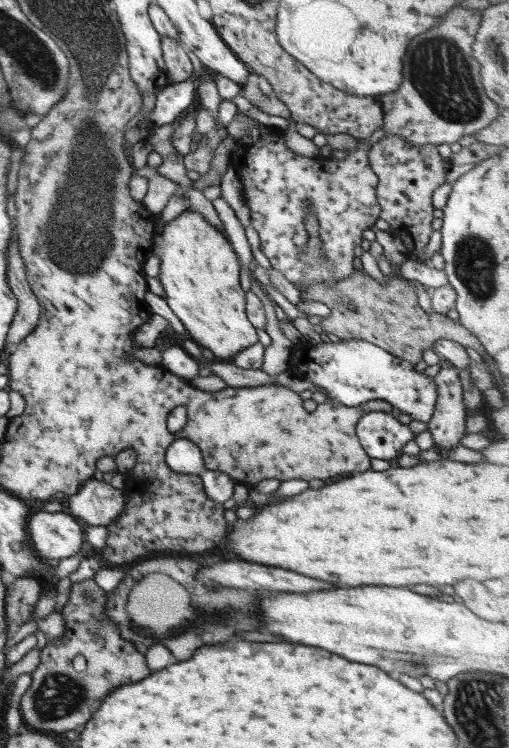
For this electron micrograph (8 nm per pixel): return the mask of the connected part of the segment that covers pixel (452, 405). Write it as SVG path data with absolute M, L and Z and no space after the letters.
M441 355L439 364L441 369L433 378L438 387L438 400L427 422L427 430L432 434L436 449L444 453L460 446L460 440L467 434L468 412L464 406L459 370L452 364L448 366L448 361Z

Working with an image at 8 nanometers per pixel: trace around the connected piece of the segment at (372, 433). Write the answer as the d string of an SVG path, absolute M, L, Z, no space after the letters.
M389 408L363 414L357 422L356 434L366 454L370 458L380 458L380 460L390 460L400 456L402 447L415 437L408 425L402 424L398 418L395 418Z

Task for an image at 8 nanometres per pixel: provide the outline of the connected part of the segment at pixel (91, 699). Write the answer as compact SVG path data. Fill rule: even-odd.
M93 578L86 579L72 584L69 597L61 612L66 618L66 632L60 640L48 642L41 649L40 664L31 673L31 686L20 698L22 718L32 729L64 732L84 726L108 692L120 684L138 682L150 674L145 654L140 653L130 641L120 638L120 628L103 613L108 590L96 586ZM76 656L86 660L82 673L76 672L72 665Z

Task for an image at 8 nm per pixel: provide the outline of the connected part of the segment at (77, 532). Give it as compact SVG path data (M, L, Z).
M63 511L36 512L28 519L27 540L38 559L74 558L83 547L84 525Z

